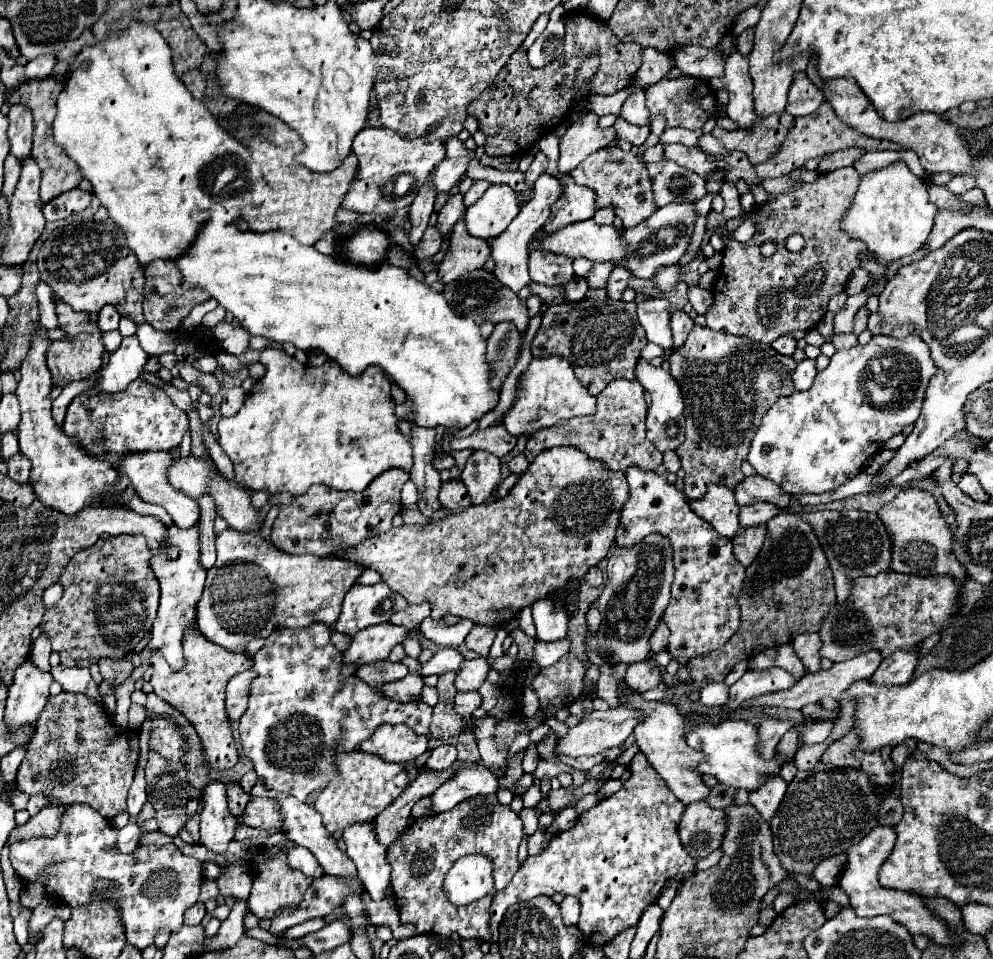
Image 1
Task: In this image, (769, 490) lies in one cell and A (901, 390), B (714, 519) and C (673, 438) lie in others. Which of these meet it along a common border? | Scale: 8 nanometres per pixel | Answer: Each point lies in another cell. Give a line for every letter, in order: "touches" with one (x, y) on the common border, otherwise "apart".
A: touches (774, 483)
B: touches (736, 498)
C: apart

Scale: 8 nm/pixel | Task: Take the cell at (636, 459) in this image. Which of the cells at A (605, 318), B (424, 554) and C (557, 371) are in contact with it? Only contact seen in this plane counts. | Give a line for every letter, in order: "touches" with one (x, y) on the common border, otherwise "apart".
A: touches (614, 380)
B: touches (583, 454)
C: touches (568, 419)

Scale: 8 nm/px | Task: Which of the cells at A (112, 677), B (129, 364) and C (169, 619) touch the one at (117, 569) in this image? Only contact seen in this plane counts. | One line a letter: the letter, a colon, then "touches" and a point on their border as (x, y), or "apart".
A: touches (112, 658)
B: apart
C: touches (159, 590)

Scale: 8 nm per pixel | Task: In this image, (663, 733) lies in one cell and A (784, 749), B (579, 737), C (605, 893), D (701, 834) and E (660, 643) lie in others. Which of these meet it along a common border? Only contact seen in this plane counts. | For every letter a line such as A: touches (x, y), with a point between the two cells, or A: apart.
A: apart
B: touches (640, 709)
C: touches (662, 778)
D: touches (696, 801)
E: apart

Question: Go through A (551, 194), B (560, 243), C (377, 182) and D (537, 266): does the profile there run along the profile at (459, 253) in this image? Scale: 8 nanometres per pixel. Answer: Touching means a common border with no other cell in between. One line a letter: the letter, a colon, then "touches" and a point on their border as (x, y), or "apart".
A: touches (490, 249)
B: apart
C: apart
D: apart

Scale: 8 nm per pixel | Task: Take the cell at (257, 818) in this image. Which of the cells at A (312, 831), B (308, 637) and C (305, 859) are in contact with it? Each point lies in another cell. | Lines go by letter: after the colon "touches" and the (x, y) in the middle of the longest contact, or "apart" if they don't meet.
A: touches (280, 812)
B: touches (263, 797)
C: apart

